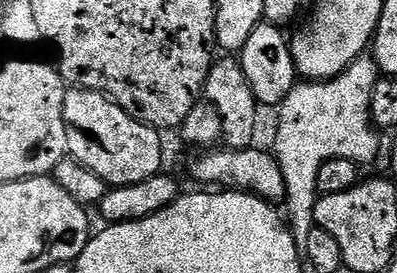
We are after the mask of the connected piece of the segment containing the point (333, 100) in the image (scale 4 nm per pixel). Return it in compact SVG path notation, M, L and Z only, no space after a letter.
M363 57L348 65L335 79L295 82L288 97L276 108L278 132L274 135L272 154L278 160L280 173L284 173L284 211L286 207L288 226L299 248L308 242L308 233L315 226L314 206L320 198L316 177L320 175L320 165L333 159L363 161L378 155L379 132L370 118L370 106L372 89L376 89L379 78L373 58Z

